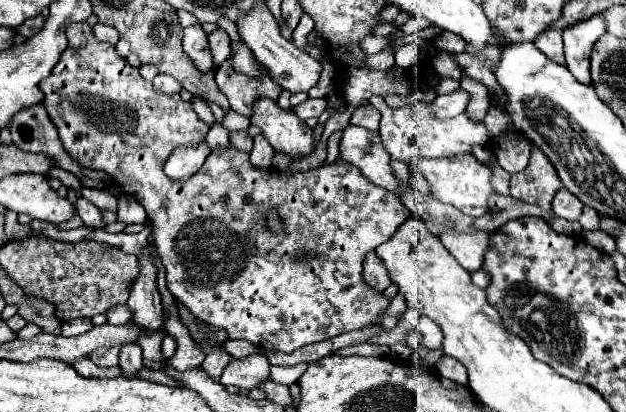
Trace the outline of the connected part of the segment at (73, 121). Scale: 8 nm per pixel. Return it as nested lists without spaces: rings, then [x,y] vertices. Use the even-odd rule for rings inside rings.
[[[75,22],[71,26],[67,26],[67,48],[63,50],[61,54],[61,60],[57,62],[57,66],[53,68],[51,76],[47,80],[41,82],[41,90],[45,94],[45,102],[43,106],[47,108],[49,112],[49,118],[53,120],[53,124],[57,126],[59,130],[59,136],[61,136],[61,142],[65,146],[65,150],[85,168],[93,168],[93,170],[105,170],[107,174],[111,174],[113,182],[129,196],[133,196],[147,212],[147,216],[151,218],[153,222],[153,236],[155,236],[155,244],[157,244],[157,250],[159,250],[159,256],[163,260],[163,266],[167,270],[167,288],[169,292],[179,300],[179,302],[187,302],[187,308],[201,320],[201,322],[207,322],[207,324],[213,324],[213,326],[219,326],[219,328],[225,328],[229,338],[231,340],[249,340],[253,344],[261,344],[259,348],[263,350],[279,350],[279,352],[285,352],[285,354],[291,354],[293,350],[297,348],[303,348],[305,344],[315,344],[315,342],[321,342],[321,340],[327,340],[327,338],[333,338],[333,336],[339,336],[343,332],[349,332],[349,330],[359,330],[367,324],[371,324],[381,312],[385,312],[385,308],[389,306],[389,300],[383,296],[383,294],[375,294],[373,290],[367,290],[363,286],[363,276],[361,276],[361,270],[363,270],[363,260],[367,256],[367,252],[375,250],[375,246],[387,242],[387,238],[391,238],[391,234],[395,234],[395,230],[403,224],[403,220],[407,220],[411,216],[411,212],[407,210],[407,206],[403,206],[403,202],[367,182],[367,178],[363,178],[363,174],[359,172],[359,168],[351,166],[349,162],[337,158],[333,164],[325,164],[317,170],[309,170],[309,172],[297,172],[297,174],[289,174],[285,176],[283,172],[277,172],[277,170],[261,170],[261,168],[255,168],[251,162],[249,162],[249,154],[247,152],[241,152],[237,150],[235,146],[231,148],[215,148],[207,162],[187,180],[171,180],[169,176],[165,176],[163,172],[163,164],[165,160],[169,158],[169,154],[173,152],[173,148],[177,146],[183,146],[183,144],[199,144],[205,140],[207,132],[209,132],[209,124],[205,124],[203,120],[197,118],[195,110],[191,108],[191,102],[185,102],[181,100],[179,94],[163,94],[163,92],[157,92],[153,88],[151,82],[147,82],[137,68],[131,68],[129,62],[119,56],[119,52],[111,46],[111,44],[105,44],[105,42],[99,42],[95,40],[93,36],[93,28],[87,24],[87,22]],[[271,208],[277,208],[279,210],[279,216],[281,216],[281,222],[285,226],[285,234],[283,236],[277,236],[273,234],[269,228],[265,228],[265,216]]]

